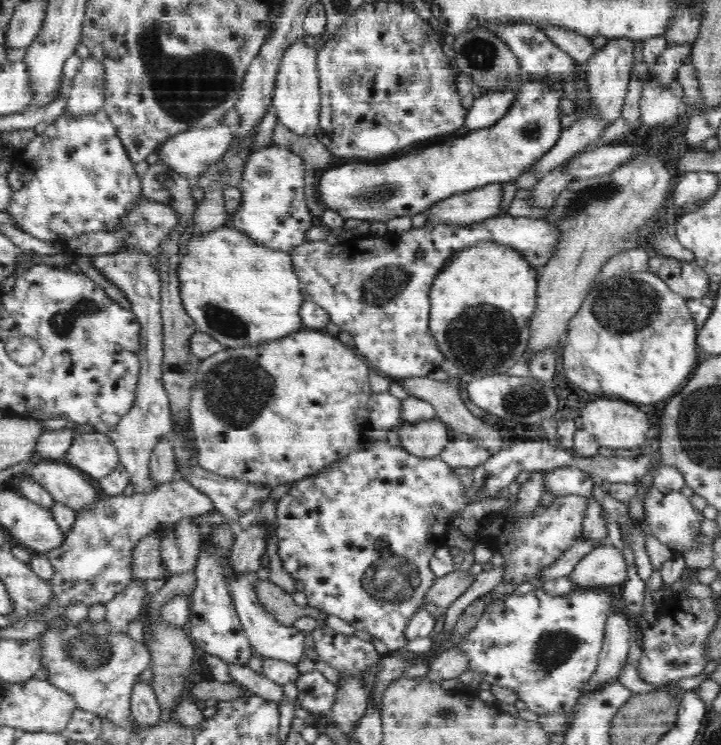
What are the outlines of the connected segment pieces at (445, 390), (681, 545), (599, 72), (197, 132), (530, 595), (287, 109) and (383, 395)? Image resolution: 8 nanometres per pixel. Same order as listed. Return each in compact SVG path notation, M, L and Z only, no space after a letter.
M428 376L426 378L404 378L398 380L400 386L409 393L410 397L418 398L419 400L426 400L430 402L432 407L436 410L436 415L440 422L444 423L454 434L459 433L468 438L478 440L481 446L484 446L491 455L496 454L499 450L508 448L509 442L500 438L498 432L492 426L488 426L486 422L482 422L470 413L462 400L463 396L458 394L458 388L454 388L454 384L458 386L457 382L439 380L437 377Z
M640 483L640 492L642 500L644 502L645 509L645 517L644 523L650 525L652 534L662 543L668 544L670 548L674 548L674 550L680 550L680 554L684 552L684 550L690 550L690 548L696 548L698 546L698 542L694 540L696 536L698 536L698 532L700 532L700 520L702 520L703 514L700 514L690 502L688 502L688 498L685 495L682 495L680 491L678 494L674 494L674 491L668 492L668 494L662 494L662 491L654 485L651 485L647 488L647 493L641 488L642 484Z
M609 38L607 43L598 49L584 65L588 83L588 97L598 105L598 115L612 124L622 116L625 96L629 90L632 68L635 63L636 41L627 38Z
M214 124L206 128L193 128L162 144L160 152L161 162L166 162L176 173L186 176L188 179L198 178L206 173L215 163L220 162L228 148L232 146L235 134L231 128L224 124Z
M539 589L520 595L492 601L486 608L476 626L457 644L458 649L466 655L467 665L472 672L484 674L483 680L494 686L510 688L517 698L526 703L528 710L538 716L544 714L570 713L578 698L584 693L583 688L596 674L603 640L606 620L610 612L617 607L619 590L572 589L568 594L552 596Z
M301 39L292 42L283 51L282 60L273 92L276 116L280 123L300 136L315 136L320 118L321 92L317 67L318 50L306 45Z
M389 392L373 393L368 404L369 421L372 428L391 430L394 426L402 425L402 401L394 398Z

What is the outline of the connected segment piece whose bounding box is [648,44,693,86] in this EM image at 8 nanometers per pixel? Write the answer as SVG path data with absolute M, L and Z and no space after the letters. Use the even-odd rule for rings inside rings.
M670 44L661 52L657 62L649 67L649 78L660 86L670 85L677 78L678 67L684 59L691 59L693 44Z

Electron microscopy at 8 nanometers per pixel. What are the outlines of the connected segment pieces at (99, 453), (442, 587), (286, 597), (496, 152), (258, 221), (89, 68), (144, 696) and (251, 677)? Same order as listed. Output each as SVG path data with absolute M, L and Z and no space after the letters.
M76 436L63 460L68 465L94 479L104 478L121 464L113 442L106 438Z
M454 570L450 574L437 577L426 594L424 604L431 602L439 608L447 608L471 585L474 579L475 576L466 570Z
M266 579L258 582L255 586L255 593L262 606L281 625L293 626L294 622L303 616L311 616L323 621L328 616L325 612L312 608L310 605L299 606L290 593Z
M523 77L515 88L518 89L516 102L501 119L488 128L466 131L460 138L452 138L443 144L430 145L428 148L419 148L416 152L398 157L398 160L390 160L386 164L352 162L352 164L326 169L324 176L318 180L318 192L322 202L328 208L336 210L342 218L386 222L394 216L418 214L428 209L428 206L432 207L434 203L440 203L465 191L474 191L486 184L514 181L558 142L563 131L560 123L560 114L563 114L560 102L564 97L559 88L551 88L551 86L546 88L526 77Z
M274 145L253 151L239 184L242 200L236 214L229 215L226 224L230 228L248 233L253 240L272 249L294 250L306 239L308 231L316 223L306 205L304 173L307 170L302 158L287 148Z
M91 56L85 58L79 73L69 81L66 115L87 115L102 108L105 82L101 64Z
M137 680L133 686L131 694L132 720L136 727L151 727L158 724L161 720L161 708L159 707L157 696L149 682Z
M227 664L227 669L232 680L241 684L250 693L253 692L255 696L277 703L286 698L283 686L268 679L263 672L256 673L249 666L229 666L229 664Z

